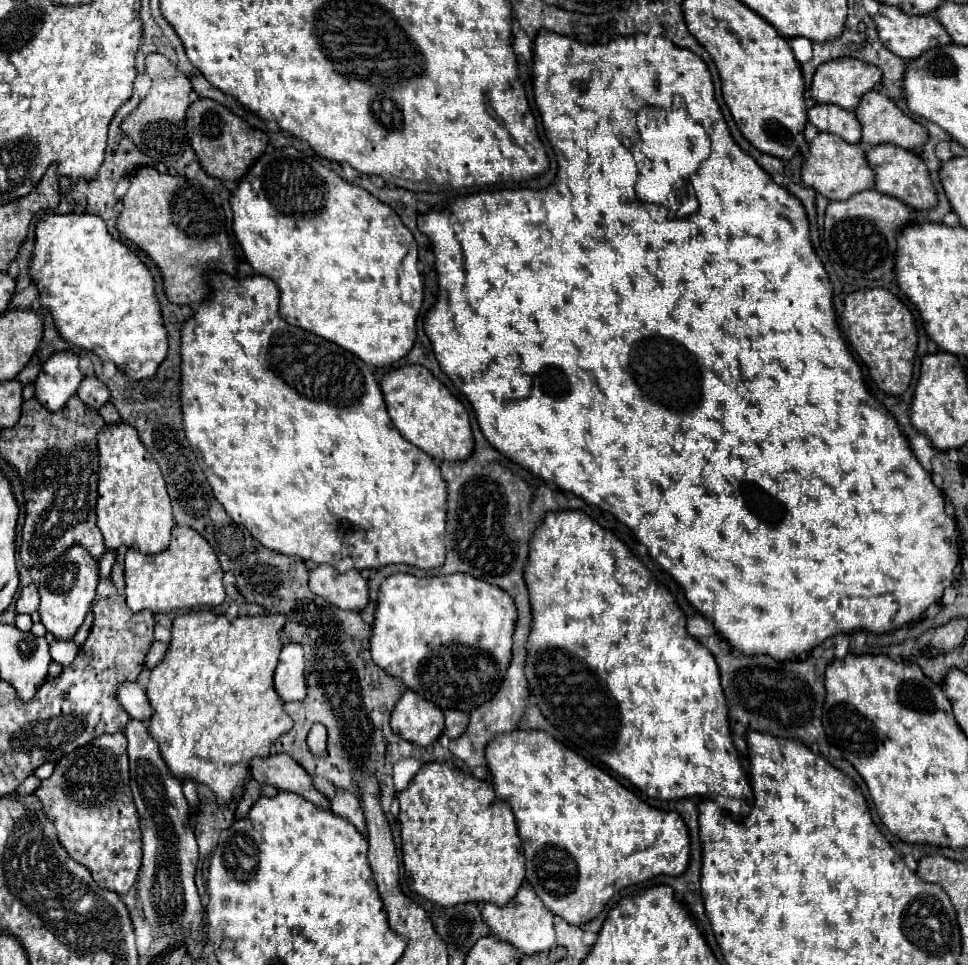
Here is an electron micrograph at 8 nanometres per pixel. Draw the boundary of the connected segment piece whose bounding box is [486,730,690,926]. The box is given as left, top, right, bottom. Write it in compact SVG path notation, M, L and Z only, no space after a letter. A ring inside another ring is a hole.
M514 730L512 734L496 736L486 748L486 760L488 760L490 772L492 772L492 784L494 784L496 796L510 802L512 812L514 812L516 822L518 822L518 834L520 834L520 840L522 840L524 856L526 856L526 882L536 890L536 894L540 894L542 902L554 914L562 916L568 924L580 926L580 924L586 924L586 922L594 920L604 910L608 900L618 890L622 890L626 886L640 884L640 882L646 882L646 880L650 880L654 876L662 876L662 874L664 876L680 876L688 868L688 862L690 862L690 834L688 834L688 826L684 824L680 814L664 812L664 810L656 810L656 808L648 806L644 800L640 800L636 794L632 794L628 788L624 788L610 774L606 774L604 770L600 770L592 762L584 760L580 754L572 752L562 742L554 740L548 732L542 732L542 730Z

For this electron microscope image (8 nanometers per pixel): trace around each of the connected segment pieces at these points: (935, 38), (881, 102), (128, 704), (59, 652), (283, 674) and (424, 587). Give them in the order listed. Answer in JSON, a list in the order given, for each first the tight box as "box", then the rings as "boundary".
[{"box":[874,6,952,60],"boundary":[[[882,6],[880,12],[874,16],[874,22],[878,26],[880,42],[904,60],[918,58],[920,54],[924,54],[924,50],[934,50],[938,46],[952,44],[952,38],[948,36],[944,26],[932,14],[928,14],[928,16],[908,16],[896,6]]]},{"box":[856,90,928,150],"boundary":[[[872,90],[864,94],[860,106],[856,108],[856,116],[862,124],[862,142],[876,146],[876,144],[894,144],[908,150],[918,150],[928,142],[928,132],[924,126],[914,122],[910,116],[906,116],[884,92]]]},{"box":[118,682,154,720],"boundary":[[[126,682],[120,686],[118,690],[118,700],[124,706],[124,710],[130,714],[130,718],[136,720],[150,720],[154,710],[148,702],[148,696],[144,694],[144,690],[140,688],[138,682]]]},{"box":[50,640,78,666],"boundary":[[[54,640],[50,644],[50,654],[53,661],[58,662],[62,666],[71,664],[78,654],[78,646],[72,641],[57,641]]]},{"box":[274,644,306,702],"boundary":[[[286,644],[282,648],[274,674],[274,686],[284,702],[306,698],[306,664],[300,644]]]},{"box":[370,572,518,712],"boundary":[[[398,572],[390,578],[384,580],[384,584],[380,586],[380,594],[378,594],[378,606],[376,606],[376,622],[372,628],[372,642],[370,642],[370,650],[372,650],[372,660],[386,670],[390,676],[400,678],[410,690],[418,692],[420,696],[424,696],[426,700],[438,704],[442,710],[446,708],[454,708],[454,710],[464,710],[464,712],[472,712],[476,706],[482,706],[484,702],[488,702],[488,698],[492,698],[496,694],[496,690],[500,688],[504,674],[508,670],[510,658],[512,658],[512,634],[514,634],[514,626],[518,620],[518,612],[516,612],[516,604],[510,598],[508,592],[500,590],[498,586],[492,586],[484,580],[472,578],[470,574],[452,574],[452,576],[434,576],[434,578],[416,578],[412,574],[404,574]]]}]

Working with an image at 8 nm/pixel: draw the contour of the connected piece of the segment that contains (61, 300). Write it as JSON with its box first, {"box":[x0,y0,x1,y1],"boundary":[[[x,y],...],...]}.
{"box":[30,214,168,380],"boundary":[[[44,214],[36,224],[36,250],[30,268],[32,280],[40,288],[40,302],[54,316],[62,338],[74,346],[114,360],[130,378],[142,380],[156,374],[168,352],[168,332],[164,328],[160,302],[154,290],[154,276],[130,246],[112,238],[106,222],[98,214]]]}

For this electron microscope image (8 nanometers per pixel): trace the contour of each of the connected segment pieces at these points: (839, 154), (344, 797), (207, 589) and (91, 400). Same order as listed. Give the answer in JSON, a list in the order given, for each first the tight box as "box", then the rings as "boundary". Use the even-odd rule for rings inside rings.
[{"box":[802,132,874,200],"boundary":[[[820,132],[812,142],[810,142],[810,150],[808,150],[808,158],[804,160],[802,166],[802,180],[806,186],[816,188],[822,196],[826,196],[828,200],[848,200],[850,196],[874,188],[874,170],[870,168],[868,160],[866,160],[866,148],[864,144],[850,144],[844,142],[838,136]]]},{"box":[330,790,366,834],"boundary":[[[334,790],[332,798],[330,798],[330,808],[334,814],[348,818],[354,826],[360,828],[360,832],[366,834],[366,822],[364,822],[364,814],[360,808],[360,800],[352,792]]]},{"box":[126,526,224,612],"boundary":[[[174,526],[172,540],[166,550],[160,554],[140,554],[136,546],[130,546],[126,552],[126,602],[132,612],[152,610],[172,612],[178,608],[192,606],[218,606],[224,602],[222,586],[222,566],[208,544],[208,540],[190,526]]]},{"box":[78,376,110,410],"boundary":[[[86,376],[86,378],[80,382],[78,396],[80,396],[80,400],[82,400],[86,406],[90,406],[90,408],[94,408],[94,410],[100,410],[100,408],[104,406],[104,402],[108,402],[108,398],[110,398],[110,390],[108,390],[108,386],[106,386],[102,380],[98,380],[96,376]]]}]

